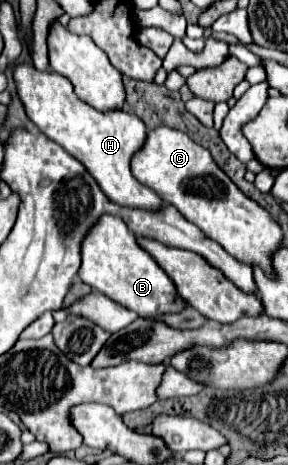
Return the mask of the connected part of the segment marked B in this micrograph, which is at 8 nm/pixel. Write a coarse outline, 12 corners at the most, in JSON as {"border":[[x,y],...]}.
{"border":[[118,216],[84,236],[82,282],[144,318],[186,302]]}

